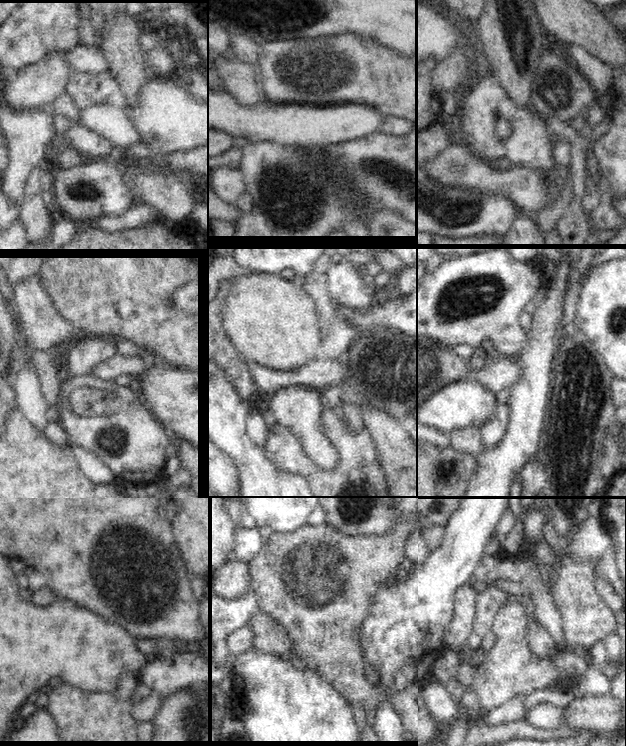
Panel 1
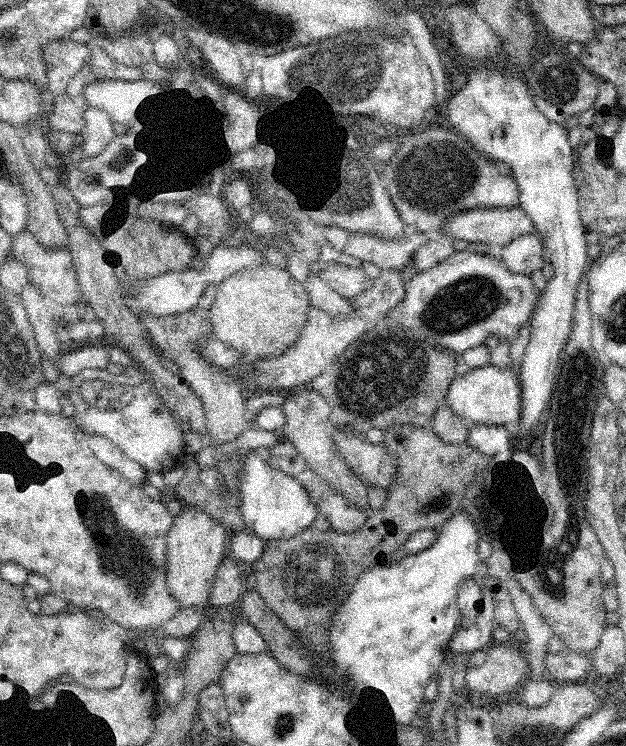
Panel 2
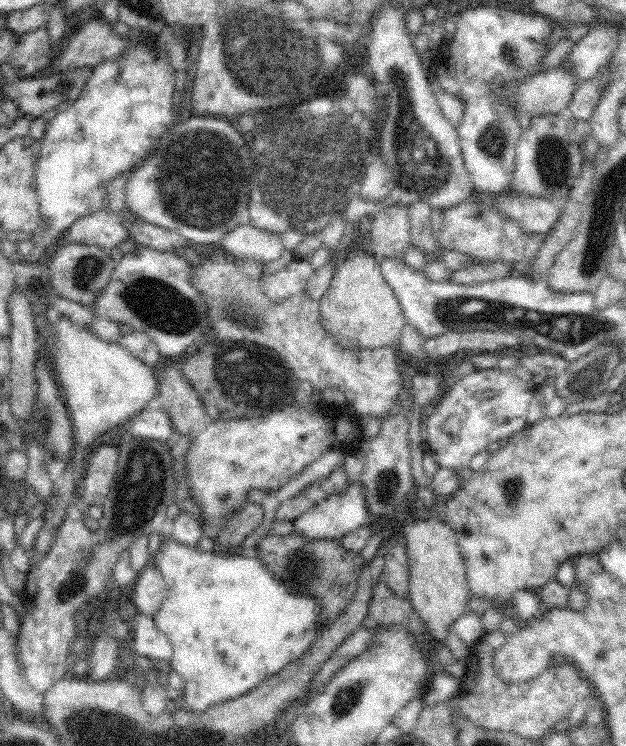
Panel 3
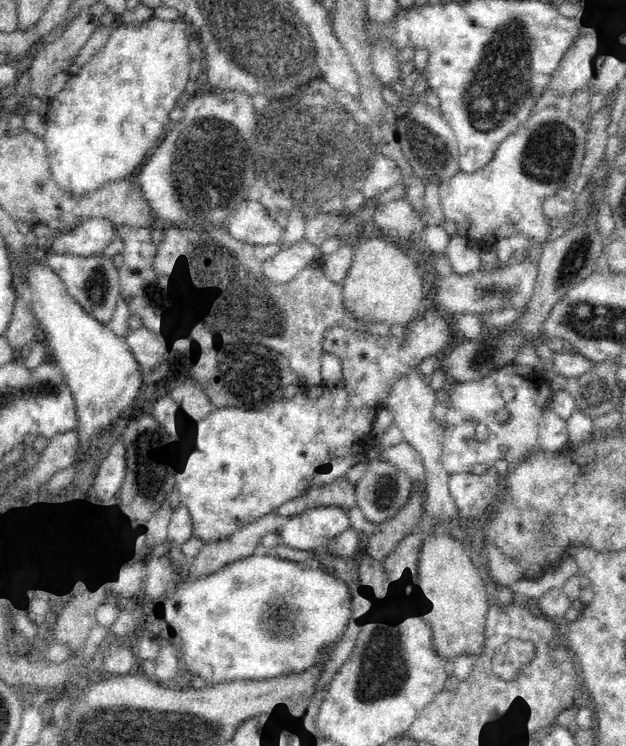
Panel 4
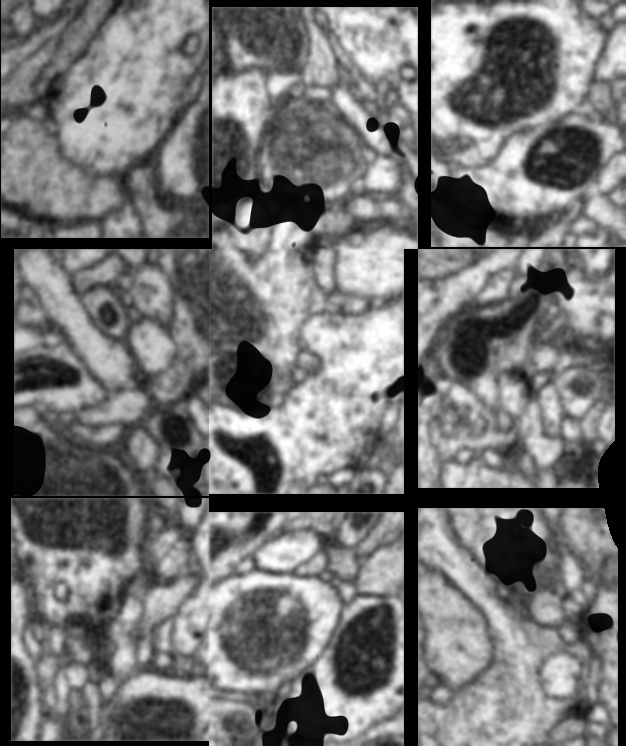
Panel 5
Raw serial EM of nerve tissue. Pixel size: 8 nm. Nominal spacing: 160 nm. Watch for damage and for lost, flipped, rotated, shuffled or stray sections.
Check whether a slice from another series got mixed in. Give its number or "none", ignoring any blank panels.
none

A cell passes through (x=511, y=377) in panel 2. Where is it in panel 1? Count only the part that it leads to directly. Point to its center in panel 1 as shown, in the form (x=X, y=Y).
(x=463, y=404)

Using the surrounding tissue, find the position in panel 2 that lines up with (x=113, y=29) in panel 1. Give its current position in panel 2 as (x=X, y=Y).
(x=115, y=27)

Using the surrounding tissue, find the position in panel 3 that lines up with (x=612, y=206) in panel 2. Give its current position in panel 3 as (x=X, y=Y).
(x=1, y=208)

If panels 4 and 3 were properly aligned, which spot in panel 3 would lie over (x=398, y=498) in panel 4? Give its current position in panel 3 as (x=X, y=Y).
(x=394, y=496)

